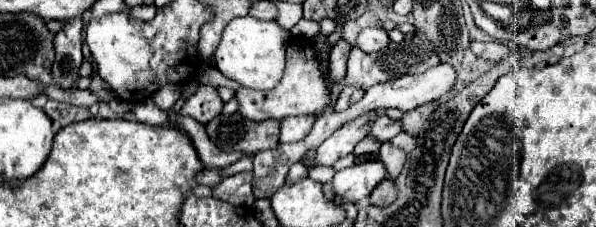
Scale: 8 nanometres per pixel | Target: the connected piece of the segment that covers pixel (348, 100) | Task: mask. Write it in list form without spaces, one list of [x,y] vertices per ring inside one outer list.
[[[346,85],[346,87],[342,89],[342,93],[340,93],[334,109],[336,109],[336,111],[346,109],[346,107],[350,107],[352,103],[356,103],[362,95],[364,95],[364,91],[360,91],[360,87],[350,87],[350,85]]]

